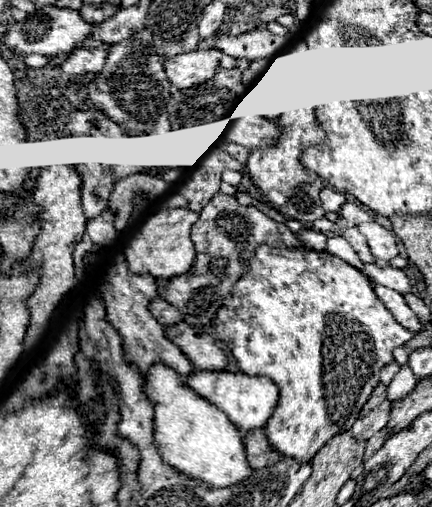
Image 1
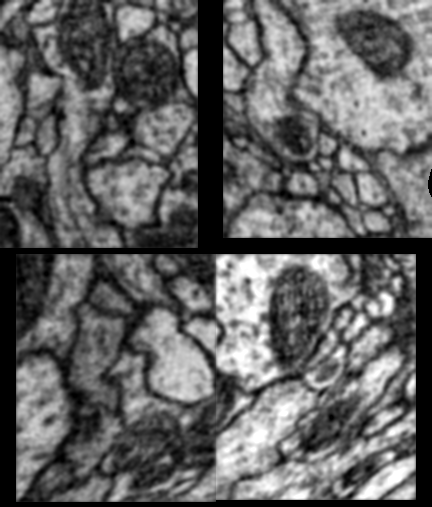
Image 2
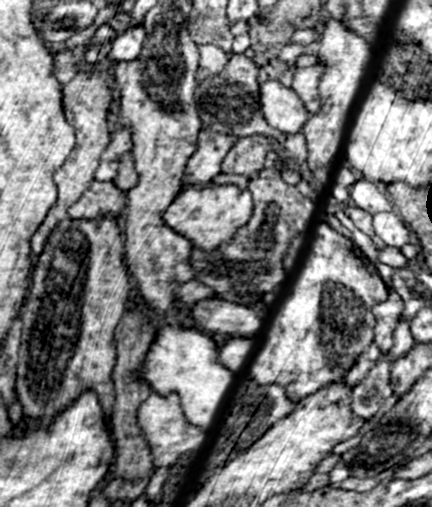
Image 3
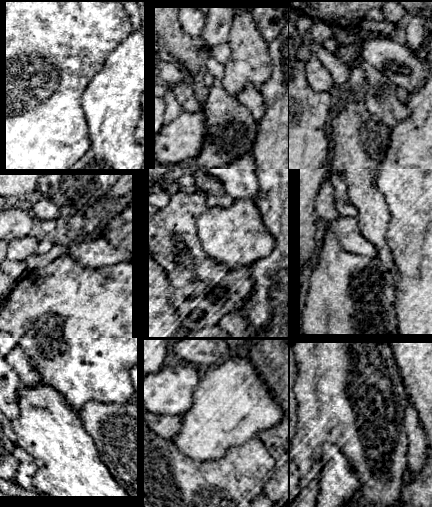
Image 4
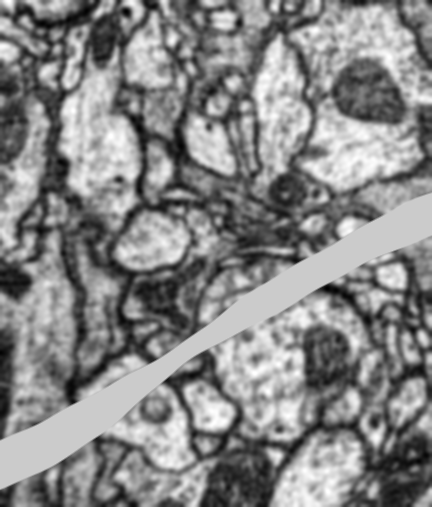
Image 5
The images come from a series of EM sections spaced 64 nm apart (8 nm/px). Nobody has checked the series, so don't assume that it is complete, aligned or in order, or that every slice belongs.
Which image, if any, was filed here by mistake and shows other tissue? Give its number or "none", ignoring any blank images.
none

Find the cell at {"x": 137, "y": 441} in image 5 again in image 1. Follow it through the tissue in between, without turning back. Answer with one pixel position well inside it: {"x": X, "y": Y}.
{"x": 199, "y": 442}

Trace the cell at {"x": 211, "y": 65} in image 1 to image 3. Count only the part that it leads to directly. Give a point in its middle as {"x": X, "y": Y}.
{"x": 212, "y": 60}

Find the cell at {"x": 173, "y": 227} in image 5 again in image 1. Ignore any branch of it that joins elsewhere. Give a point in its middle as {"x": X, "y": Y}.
{"x": 158, "y": 245}

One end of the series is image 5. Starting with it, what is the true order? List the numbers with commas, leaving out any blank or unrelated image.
5, 4, 3, 2, 1

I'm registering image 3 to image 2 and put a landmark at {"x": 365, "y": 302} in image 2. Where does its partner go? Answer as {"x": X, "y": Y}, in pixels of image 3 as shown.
{"x": 408, "y": 328}

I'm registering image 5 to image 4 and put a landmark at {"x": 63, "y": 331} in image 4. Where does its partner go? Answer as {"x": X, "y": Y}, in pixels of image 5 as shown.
{"x": 306, "y": 350}

